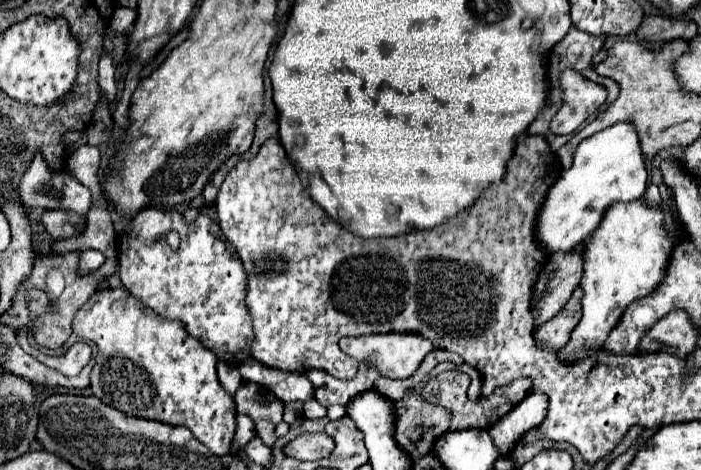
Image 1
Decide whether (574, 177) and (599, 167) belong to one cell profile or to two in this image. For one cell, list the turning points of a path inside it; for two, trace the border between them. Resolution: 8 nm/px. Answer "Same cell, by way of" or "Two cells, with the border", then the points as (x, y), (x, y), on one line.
Same cell, by way of (586, 176)

